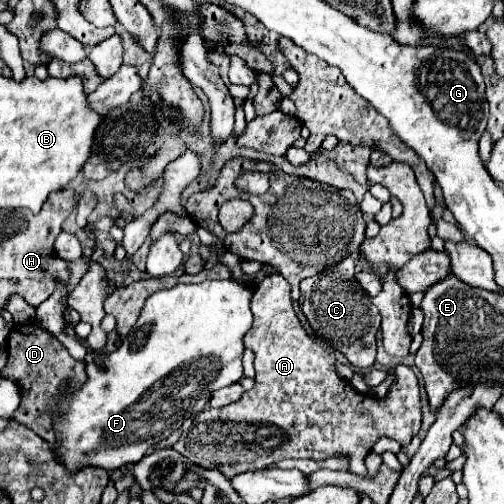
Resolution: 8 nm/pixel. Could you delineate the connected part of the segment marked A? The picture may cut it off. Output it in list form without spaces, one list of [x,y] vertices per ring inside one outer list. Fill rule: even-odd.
[[[281,274],[265,276],[251,300],[253,326],[243,344],[255,352],[255,386],[235,404],[207,408],[197,414],[193,428],[173,446],[203,468],[217,468],[233,478],[247,470],[263,470],[285,458],[325,460],[341,454],[365,474],[365,456],[375,440],[389,436],[409,444],[421,428],[421,400],[415,372],[399,364],[397,382],[385,400],[359,394],[335,370],[331,348],[321,346],[303,330],[291,302],[291,286]],[[373,412],[373,414],[371,414]],[[385,416],[385,418],[383,418]],[[385,422],[385,424],[383,424]]]

